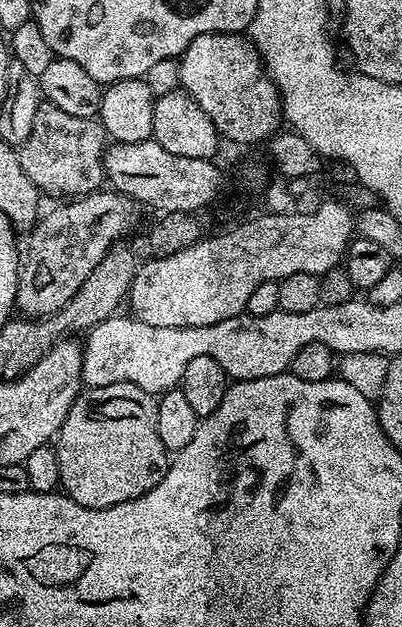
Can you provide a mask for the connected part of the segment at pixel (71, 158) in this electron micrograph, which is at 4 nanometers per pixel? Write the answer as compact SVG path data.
M41 102L34 114L34 124L30 126L30 136L26 138L24 144L19 145L18 151L22 170L26 170L26 178L30 178L30 182L34 182L34 186L40 189L41 193L48 195L49 192L52 196L60 196L56 198L77 198L101 191L106 180L105 147L104 127L100 125L99 119L74 118L74 114L66 114L66 110L58 110L58 106Z

